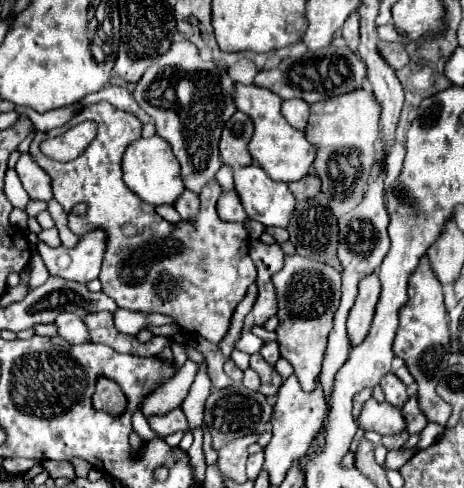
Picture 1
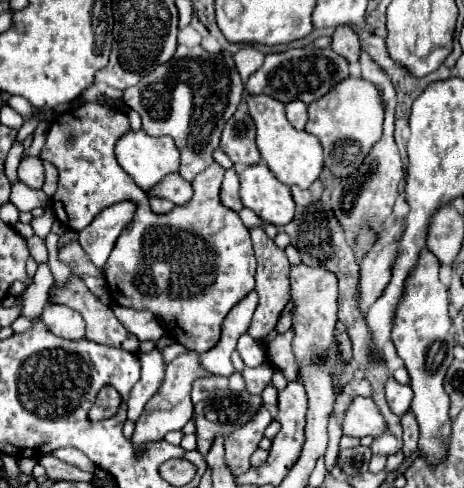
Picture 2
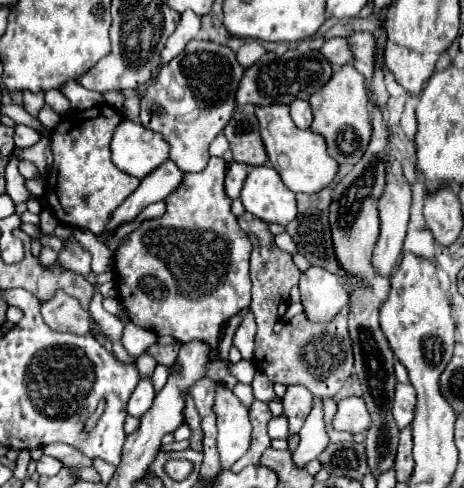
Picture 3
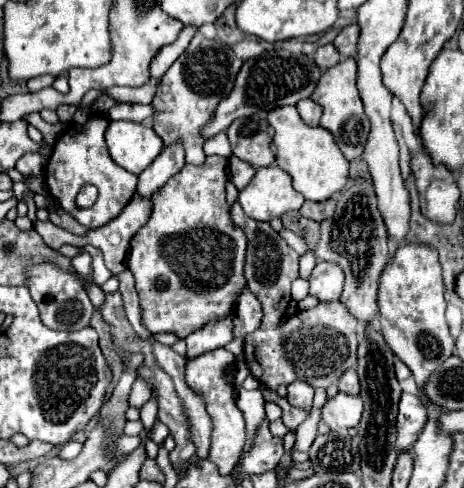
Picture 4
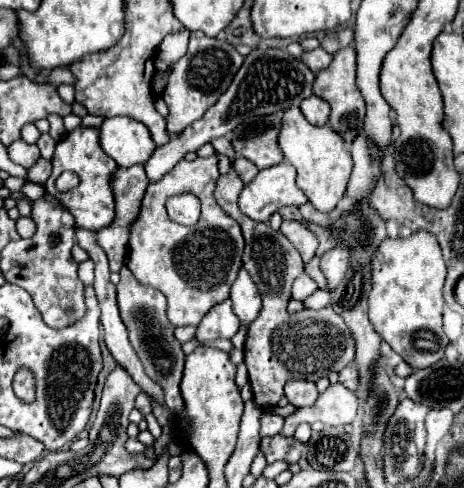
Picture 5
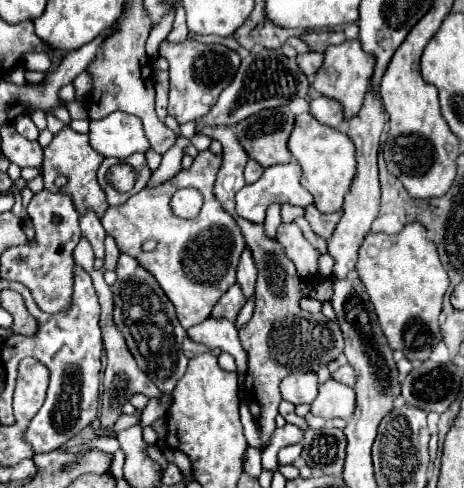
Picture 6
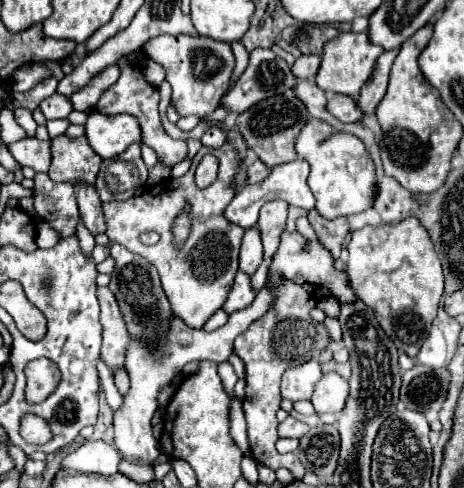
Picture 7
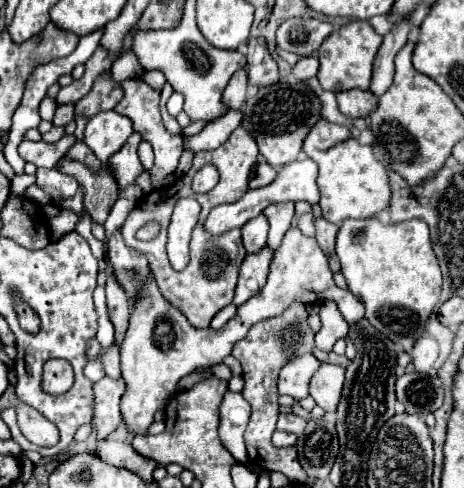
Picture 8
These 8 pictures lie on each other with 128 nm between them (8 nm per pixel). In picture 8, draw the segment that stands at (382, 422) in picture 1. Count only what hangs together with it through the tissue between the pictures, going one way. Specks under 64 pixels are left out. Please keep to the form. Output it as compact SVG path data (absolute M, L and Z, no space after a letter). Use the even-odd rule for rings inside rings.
M320 364L318 372L310 382L310 396L324 412L336 412L336 406L342 396L344 386L344 368L334 364Z

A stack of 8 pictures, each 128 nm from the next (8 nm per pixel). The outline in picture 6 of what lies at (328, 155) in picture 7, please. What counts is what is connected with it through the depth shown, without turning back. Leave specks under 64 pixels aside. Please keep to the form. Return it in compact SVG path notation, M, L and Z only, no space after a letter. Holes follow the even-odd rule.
M308 112L296 116L294 130L288 138L288 148L294 160L302 168L302 186L314 196L314 206L328 214L338 212L342 208L342 200L350 188L350 182L356 172L356 158L354 158L354 144L348 140L344 132L328 128L312 118Z

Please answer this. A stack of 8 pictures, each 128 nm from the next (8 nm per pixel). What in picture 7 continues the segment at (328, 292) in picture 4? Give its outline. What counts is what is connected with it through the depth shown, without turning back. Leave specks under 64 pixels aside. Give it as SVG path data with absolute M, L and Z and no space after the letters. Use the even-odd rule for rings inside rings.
M392 50L392 52L384 52L378 60L376 60L376 66L374 66L374 72L370 76L370 80L364 84L362 92L360 92L360 98L358 98L358 108L364 112L364 120L368 116L374 116L376 114L376 106L380 104L380 100L384 98L386 94L386 86L388 86L388 74L390 74L390 68L392 68L392 62L396 58L398 50Z

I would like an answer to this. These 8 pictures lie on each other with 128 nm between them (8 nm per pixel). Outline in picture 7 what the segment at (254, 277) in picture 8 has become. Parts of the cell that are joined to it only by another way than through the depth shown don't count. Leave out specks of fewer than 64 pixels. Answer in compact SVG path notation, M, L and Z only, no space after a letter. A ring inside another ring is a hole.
M238 270L236 278L234 278L234 286L232 286L232 290L228 294L228 300L224 302L224 308L222 310L226 314L232 314L236 310L242 310L242 308L250 306L254 298L256 298L256 294L250 288L250 278L244 272Z

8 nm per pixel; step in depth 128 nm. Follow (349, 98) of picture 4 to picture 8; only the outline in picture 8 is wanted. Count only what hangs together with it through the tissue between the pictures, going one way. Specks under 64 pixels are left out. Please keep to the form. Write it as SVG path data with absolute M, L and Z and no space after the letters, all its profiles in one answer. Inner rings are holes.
M356 20L348 26L342 26L342 30L332 32L328 40L318 50L320 56L320 70L318 70L318 82L324 90L330 92L342 92L352 88L364 88L370 86L370 74L372 74L372 62L382 44L382 36L378 36L368 22Z

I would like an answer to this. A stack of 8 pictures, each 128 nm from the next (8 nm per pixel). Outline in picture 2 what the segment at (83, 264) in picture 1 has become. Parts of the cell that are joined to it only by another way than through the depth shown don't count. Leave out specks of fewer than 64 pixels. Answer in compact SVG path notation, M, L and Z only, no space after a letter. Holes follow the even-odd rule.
M120 202L104 208L90 226L80 232L80 246L96 268L102 268L108 260L116 238L134 216L134 204ZM47 208L44 215L42 215L42 218L34 218L34 220L32 220L32 228L34 228L36 236L46 238L46 236L50 233L55 220L56 217L52 208Z

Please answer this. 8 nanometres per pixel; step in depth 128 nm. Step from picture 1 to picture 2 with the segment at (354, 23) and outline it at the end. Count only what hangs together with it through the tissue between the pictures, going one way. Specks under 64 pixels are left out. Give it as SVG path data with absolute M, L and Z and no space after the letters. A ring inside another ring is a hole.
M338 26L332 36L332 50L344 56L350 64L358 60L360 56L360 38L350 26Z

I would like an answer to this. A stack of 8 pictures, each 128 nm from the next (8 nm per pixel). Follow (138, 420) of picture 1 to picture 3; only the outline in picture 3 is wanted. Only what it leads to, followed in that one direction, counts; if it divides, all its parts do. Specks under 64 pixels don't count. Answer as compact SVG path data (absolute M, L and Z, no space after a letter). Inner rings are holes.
M140 378L136 390L132 392L130 400L128 400L128 414L134 418L140 418L154 400L154 386L152 386L152 378Z

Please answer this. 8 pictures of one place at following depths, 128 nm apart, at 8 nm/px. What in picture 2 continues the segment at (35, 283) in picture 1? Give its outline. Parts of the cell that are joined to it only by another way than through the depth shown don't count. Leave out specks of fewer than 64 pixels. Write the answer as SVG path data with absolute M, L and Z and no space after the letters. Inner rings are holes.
M34 236L34 238L26 240L26 242L28 242L28 248L30 248L30 256L36 260L36 264L48 262L48 250L46 250L46 244L44 244L42 238Z

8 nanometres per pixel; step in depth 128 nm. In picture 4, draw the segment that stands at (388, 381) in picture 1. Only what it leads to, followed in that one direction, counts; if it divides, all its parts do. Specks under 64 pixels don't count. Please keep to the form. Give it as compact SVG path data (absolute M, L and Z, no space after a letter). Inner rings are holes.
M404 392L400 398L398 420L396 420L396 430L398 430L396 446L400 450L410 448L416 442L426 420L428 420L428 412L426 412L426 406L422 404L420 396Z

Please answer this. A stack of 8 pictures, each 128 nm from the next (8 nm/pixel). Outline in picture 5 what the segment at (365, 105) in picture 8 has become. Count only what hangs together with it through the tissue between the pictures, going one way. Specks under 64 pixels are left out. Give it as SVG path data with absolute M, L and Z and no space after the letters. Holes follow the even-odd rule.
M310 96L308 100L304 100L300 104L300 110L304 114L304 118L314 124L314 126L324 126L328 122L328 114L330 114L330 106L328 102L320 100L318 96Z

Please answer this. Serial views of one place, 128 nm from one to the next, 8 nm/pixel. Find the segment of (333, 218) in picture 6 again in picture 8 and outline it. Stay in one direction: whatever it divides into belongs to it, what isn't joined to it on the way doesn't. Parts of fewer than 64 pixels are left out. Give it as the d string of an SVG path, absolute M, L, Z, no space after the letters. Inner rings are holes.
M320 216L314 220L314 226L316 226L316 240L318 240L320 248L326 252L332 272L338 272L340 262L338 262L338 256L334 252L334 242L336 242L336 232L340 230L340 226L332 224L332 222L328 222L328 220L320 218Z

